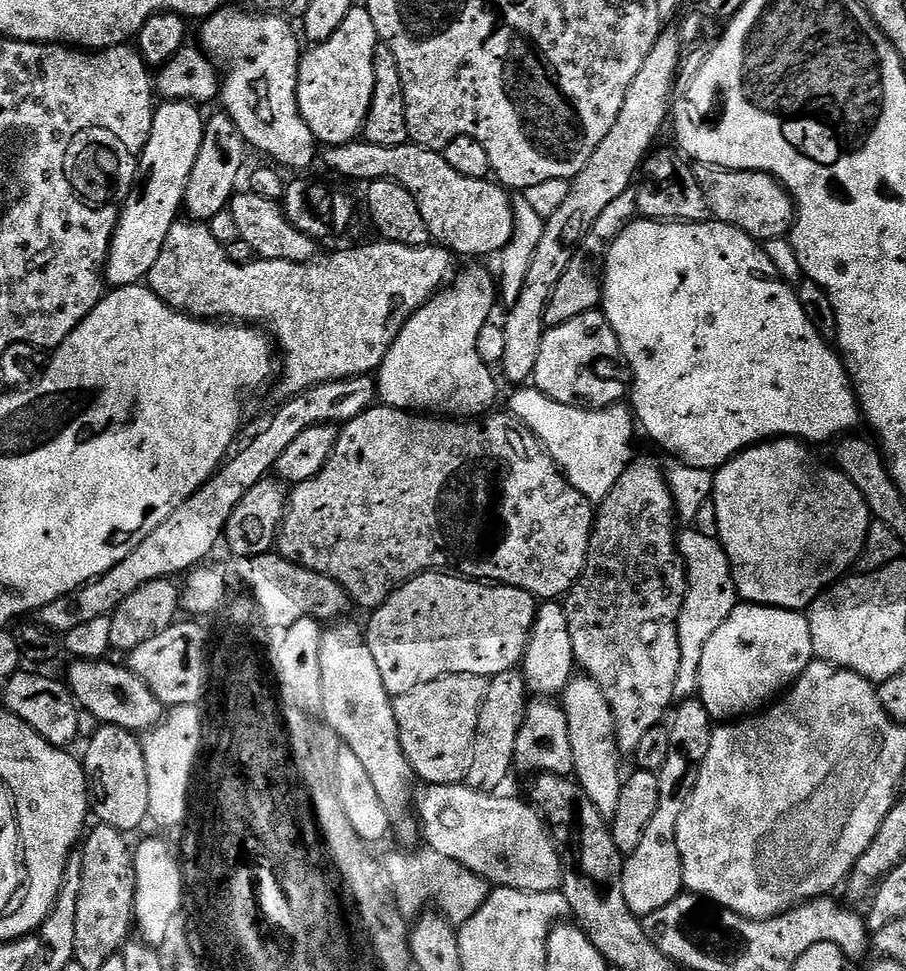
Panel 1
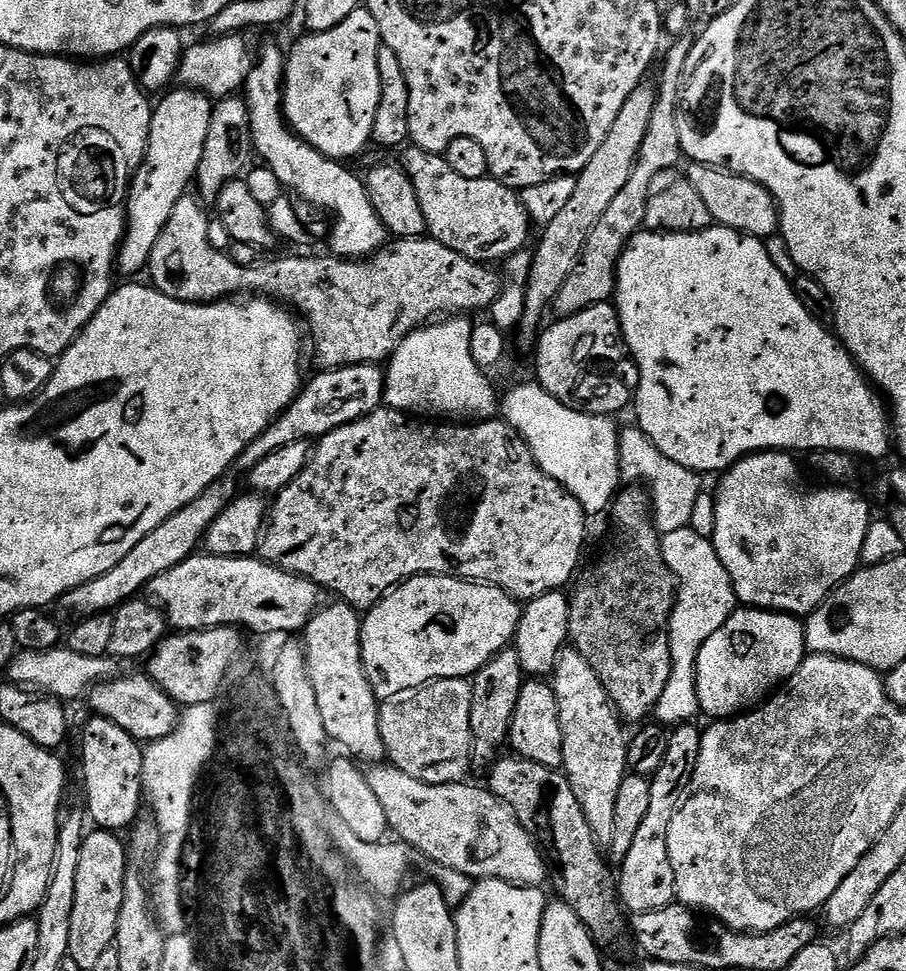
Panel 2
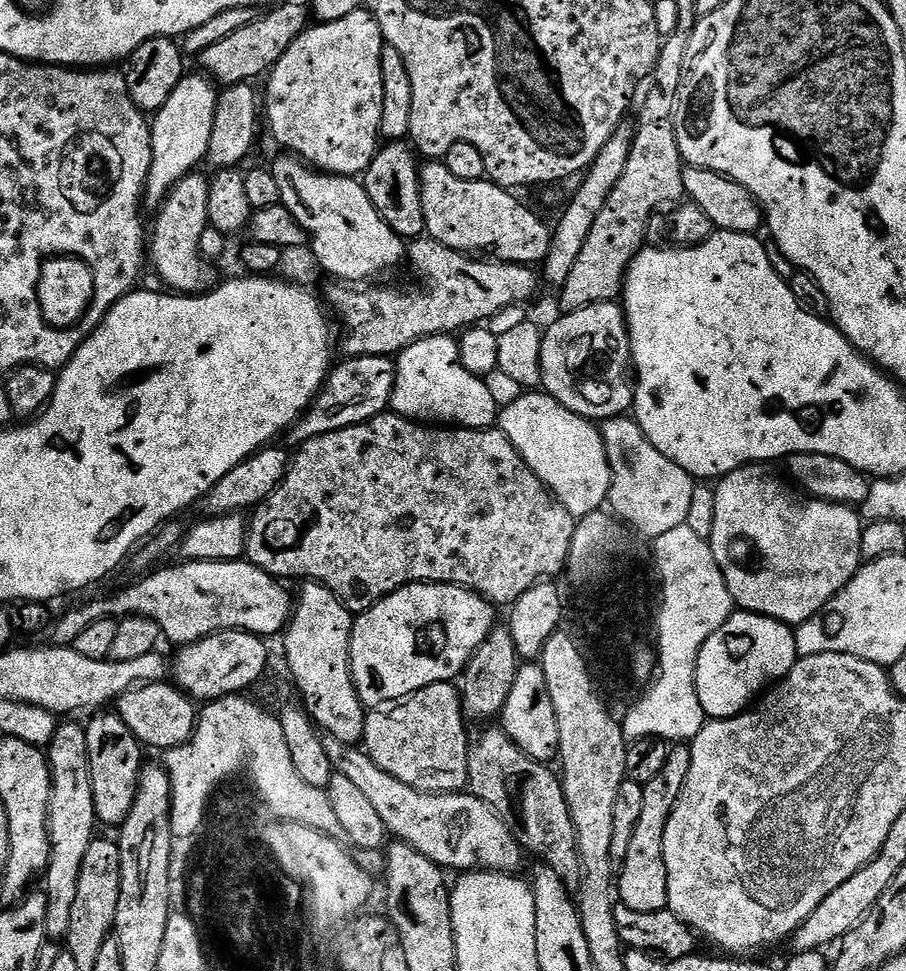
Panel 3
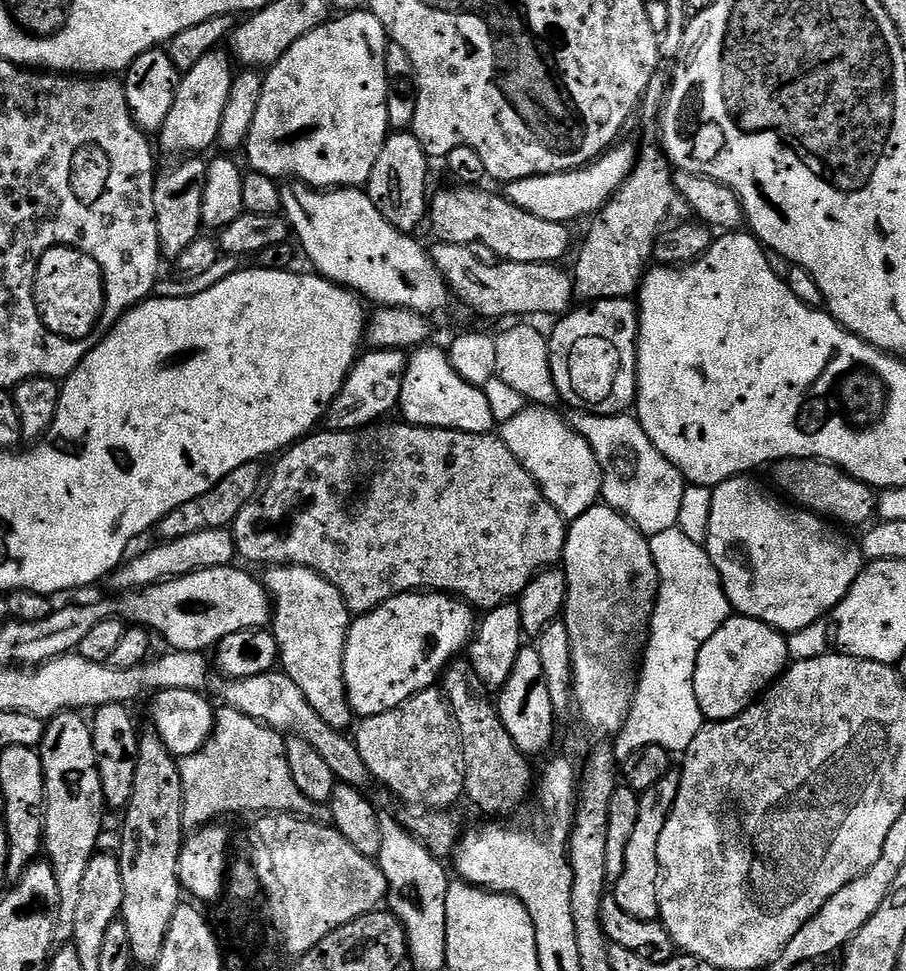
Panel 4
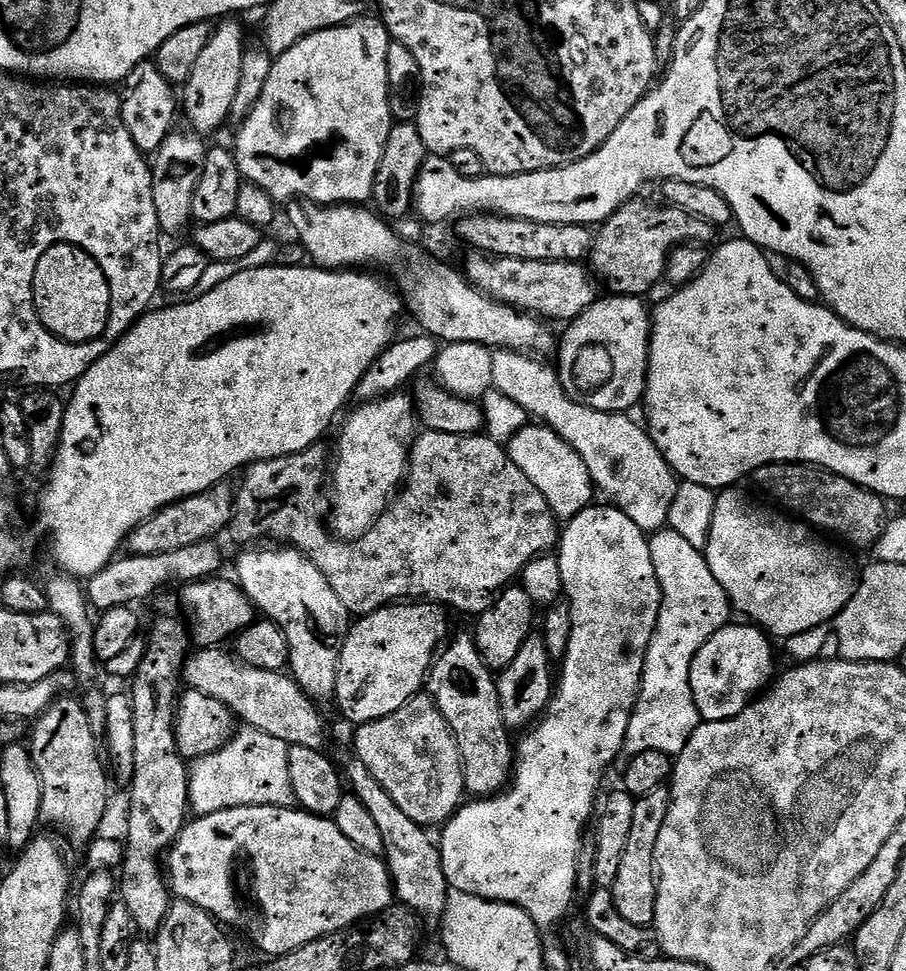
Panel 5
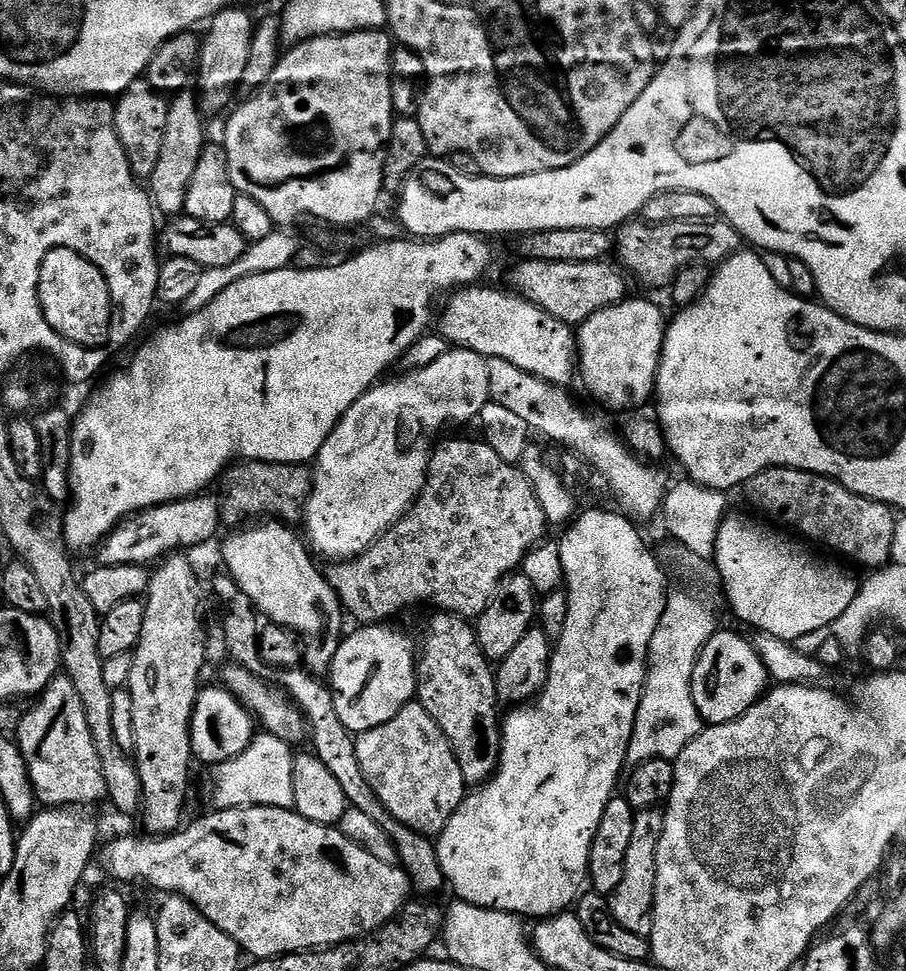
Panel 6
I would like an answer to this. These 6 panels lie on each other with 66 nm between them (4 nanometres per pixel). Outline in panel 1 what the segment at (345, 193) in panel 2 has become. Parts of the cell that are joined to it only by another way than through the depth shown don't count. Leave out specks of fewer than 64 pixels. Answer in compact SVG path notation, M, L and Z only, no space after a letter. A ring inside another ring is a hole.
M229 6L219 8L212 16L207 17L199 25L199 47L203 49L209 60L215 62L222 72L222 83L218 97L223 111L227 112L242 138L247 140L253 149L265 152L277 160L277 165L285 164L288 168L308 168L318 160L318 141L313 136L310 126L300 113L298 106L298 70L300 69L300 57L302 55L301 37L294 29L293 21L282 16L265 16L263 14L251 14L247 16L240 8Z

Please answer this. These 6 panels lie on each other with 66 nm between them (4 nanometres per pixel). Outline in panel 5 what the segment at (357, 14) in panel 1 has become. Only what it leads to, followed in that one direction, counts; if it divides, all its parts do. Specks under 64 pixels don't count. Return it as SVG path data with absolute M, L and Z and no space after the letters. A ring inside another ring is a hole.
M357 18L337 28L302 38L272 61L266 90L236 132L236 161L241 177L277 202L299 198L314 204L363 205L372 200L374 178L394 123L388 101L386 54L390 37L379 18Z

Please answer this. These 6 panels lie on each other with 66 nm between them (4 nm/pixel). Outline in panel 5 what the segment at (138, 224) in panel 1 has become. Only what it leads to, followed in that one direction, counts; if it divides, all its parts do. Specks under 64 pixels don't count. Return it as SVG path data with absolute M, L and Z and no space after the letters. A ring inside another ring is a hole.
M228 18L215 25L206 50L202 50L198 62L194 62L190 78L182 86L182 116L189 120L191 131L201 134L215 134L229 123L234 106L234 94L242 79L242 58L246 51L244 28Z

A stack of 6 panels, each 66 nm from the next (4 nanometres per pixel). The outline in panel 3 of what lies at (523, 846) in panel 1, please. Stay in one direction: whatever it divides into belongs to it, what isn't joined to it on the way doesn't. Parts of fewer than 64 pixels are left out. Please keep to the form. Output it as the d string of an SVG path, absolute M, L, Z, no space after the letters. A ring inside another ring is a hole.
M324 736L324 745L326 746L326 758L330 758L332 771L335 775L350 778L354 786L365 795L370 801L370 806L378 810L382 818L385 829L392 832L397 841L401 844L414 846L418 854L426 854L430 862L434 862L440 868L451 870L457 868L457 873L463 874L476 869L484 869L489 872L506 872L509 874L517 871L516 867L520 864L520 852L522 845L516 839L515 832L509 828L507 822L498 815L486 802L482 802L477 796L463 792L420 792L414 786L386 774L382 766L378 766L364 751L363 747L355 744L347 744L333 736Z

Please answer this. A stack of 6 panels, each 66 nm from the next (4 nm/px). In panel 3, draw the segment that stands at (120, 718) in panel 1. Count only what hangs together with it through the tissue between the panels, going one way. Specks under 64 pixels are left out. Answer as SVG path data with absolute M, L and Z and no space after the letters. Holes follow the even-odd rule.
M172 682L159 684L142 684L139 688L132 688L120 699L115 701L114 711L117 716L130 726L134 738L141 745L167 750L182 746L188 742L196 729L198 708L191 696L181 692Z

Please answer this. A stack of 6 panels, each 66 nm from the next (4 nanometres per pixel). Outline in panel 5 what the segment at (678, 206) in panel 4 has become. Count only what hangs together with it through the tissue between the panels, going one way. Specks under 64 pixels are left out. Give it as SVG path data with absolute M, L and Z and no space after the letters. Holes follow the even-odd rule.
M645 198L625 202L610 219L599 225L592 241L590 268L595 279L608 287L609 293L618 296L647 297L647 292L664 280L664 267L673 248L681 244L708 246L718 232L717 225L708 224L671 206L651 204Z

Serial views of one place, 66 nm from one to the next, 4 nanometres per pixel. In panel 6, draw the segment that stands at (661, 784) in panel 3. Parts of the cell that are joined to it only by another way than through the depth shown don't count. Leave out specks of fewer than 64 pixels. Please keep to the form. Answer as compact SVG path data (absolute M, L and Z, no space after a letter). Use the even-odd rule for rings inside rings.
M659 807L641 808L634 818L634 830L630 837L630 847L626 850L626 866L622 870L622 882L610 897L612 917L626 930L639 936L651 937L652 903L654 902L654 882L656 881L656 855L658 842L662 838L664 814Z

